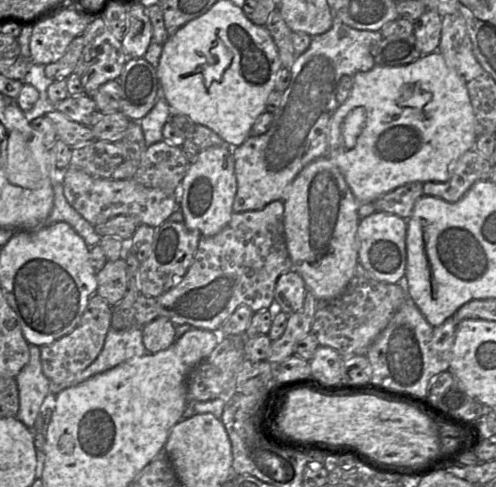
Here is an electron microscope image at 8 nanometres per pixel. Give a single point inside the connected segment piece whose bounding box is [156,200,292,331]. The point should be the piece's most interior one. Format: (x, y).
(240, 265)

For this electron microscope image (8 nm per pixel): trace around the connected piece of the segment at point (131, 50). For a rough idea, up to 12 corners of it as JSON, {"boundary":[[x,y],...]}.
{"boundary":[[139,1],[128,7],[121,44],[127,58],[143,58],[152,25]]}

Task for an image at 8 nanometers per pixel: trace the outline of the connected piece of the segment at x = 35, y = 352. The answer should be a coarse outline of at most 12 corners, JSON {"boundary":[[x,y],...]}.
{"boundary":[[30,345],[28,363],[16,376],[17,417],[33,429],[51,382],[40,347]]}

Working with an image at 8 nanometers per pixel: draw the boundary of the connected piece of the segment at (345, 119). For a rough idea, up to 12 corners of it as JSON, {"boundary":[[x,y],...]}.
{"boundary":[[437,50],[352,76],[327,156],[355,199],[446,182],[477,140]]}

